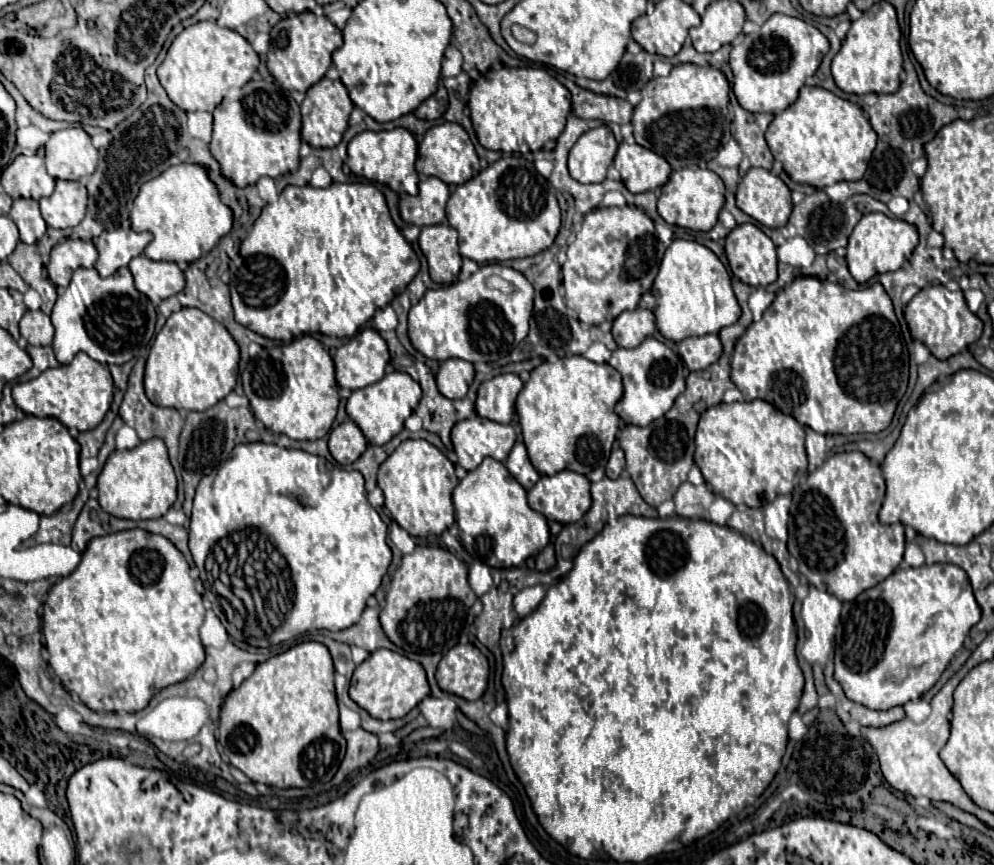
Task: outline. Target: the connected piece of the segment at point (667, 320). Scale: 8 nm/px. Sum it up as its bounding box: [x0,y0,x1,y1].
[642,241,740,343]

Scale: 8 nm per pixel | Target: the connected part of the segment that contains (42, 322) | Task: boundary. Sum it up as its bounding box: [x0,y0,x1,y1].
[20,311,54,345]

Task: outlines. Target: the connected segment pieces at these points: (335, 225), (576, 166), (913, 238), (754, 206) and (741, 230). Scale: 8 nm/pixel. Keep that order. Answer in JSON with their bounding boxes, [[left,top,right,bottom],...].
[[230,183,420,341],[570,125,618,183],[846,213,918,285],[736,167,792,229],[726,223,776,287]]

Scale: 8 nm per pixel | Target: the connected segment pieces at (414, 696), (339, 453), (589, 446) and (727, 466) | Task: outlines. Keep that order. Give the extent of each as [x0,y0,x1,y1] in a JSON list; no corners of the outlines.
[[350,649,430,721],[328,419,368,465],[516,355,622,475],[694,401,808,509]]

